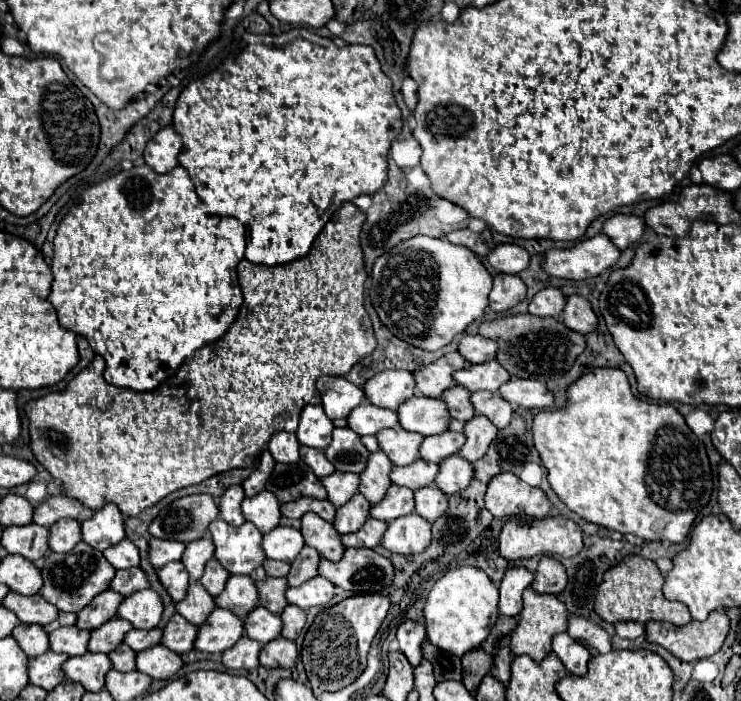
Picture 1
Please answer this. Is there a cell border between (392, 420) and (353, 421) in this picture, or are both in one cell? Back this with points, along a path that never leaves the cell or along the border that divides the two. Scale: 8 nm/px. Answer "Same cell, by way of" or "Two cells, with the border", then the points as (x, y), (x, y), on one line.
Same cell, by way of (373, 412)

